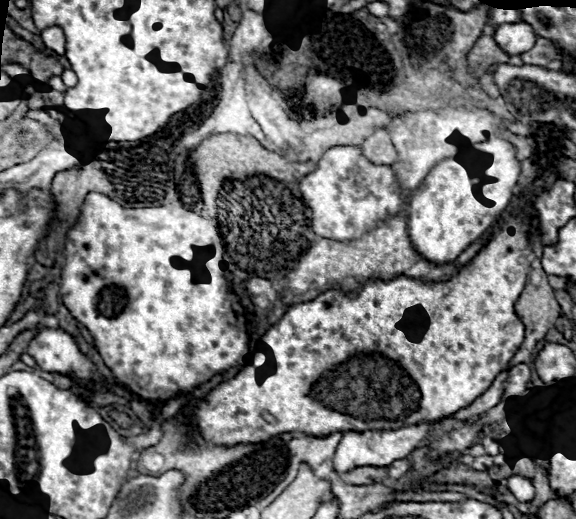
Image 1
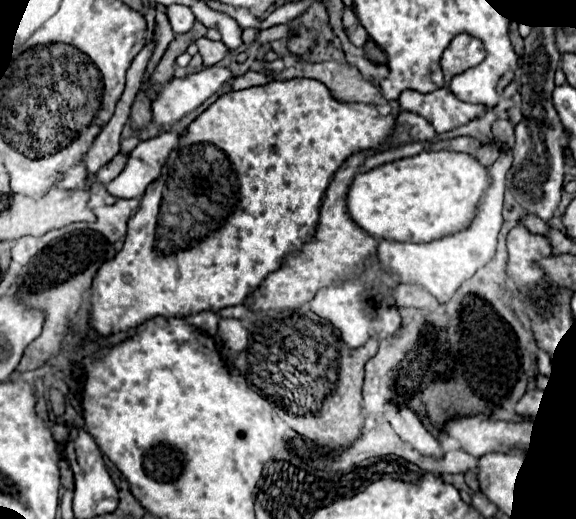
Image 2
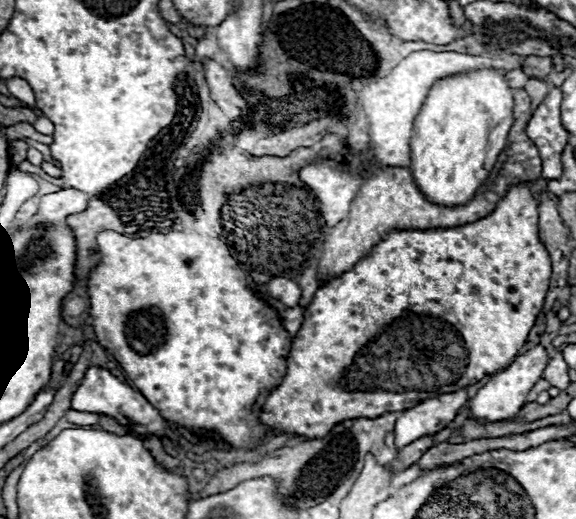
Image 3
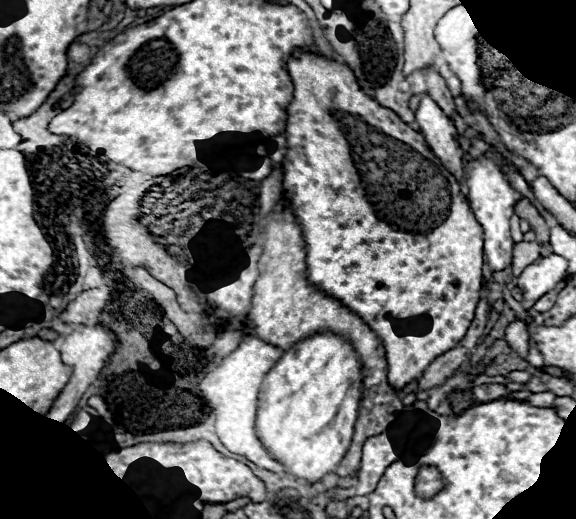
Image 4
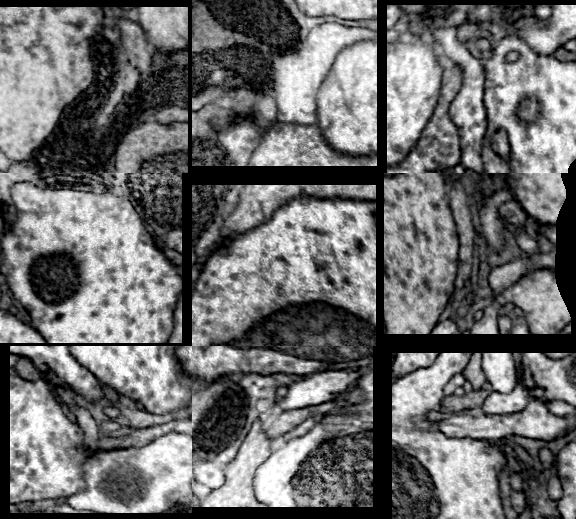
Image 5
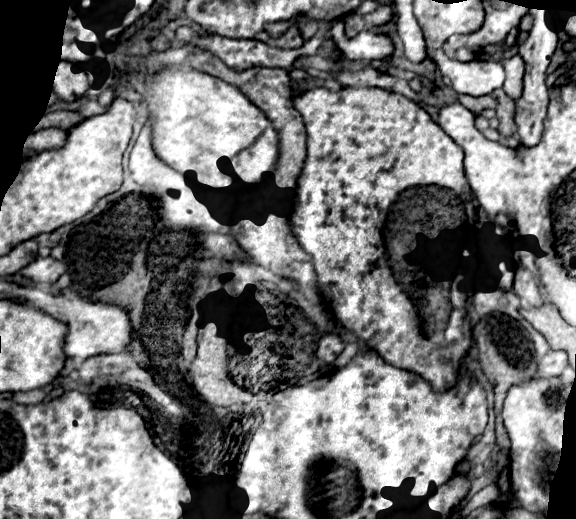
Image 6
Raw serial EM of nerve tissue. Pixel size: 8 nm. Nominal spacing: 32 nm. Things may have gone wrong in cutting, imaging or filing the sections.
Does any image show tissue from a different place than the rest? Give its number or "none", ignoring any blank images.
none

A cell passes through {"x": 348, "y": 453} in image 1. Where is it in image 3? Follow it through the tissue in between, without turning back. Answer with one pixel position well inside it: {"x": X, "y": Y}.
{"x": 432, "y": 416}

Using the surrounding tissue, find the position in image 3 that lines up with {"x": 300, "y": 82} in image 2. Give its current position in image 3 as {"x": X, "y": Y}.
{"x": 545, "y": 279}

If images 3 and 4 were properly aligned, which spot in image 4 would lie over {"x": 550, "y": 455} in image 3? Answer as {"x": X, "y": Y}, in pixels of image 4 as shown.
{"x": 562, "y": 176}

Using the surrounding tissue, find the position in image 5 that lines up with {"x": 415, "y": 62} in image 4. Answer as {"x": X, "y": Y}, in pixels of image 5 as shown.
{"x": 260, "y": 433}

